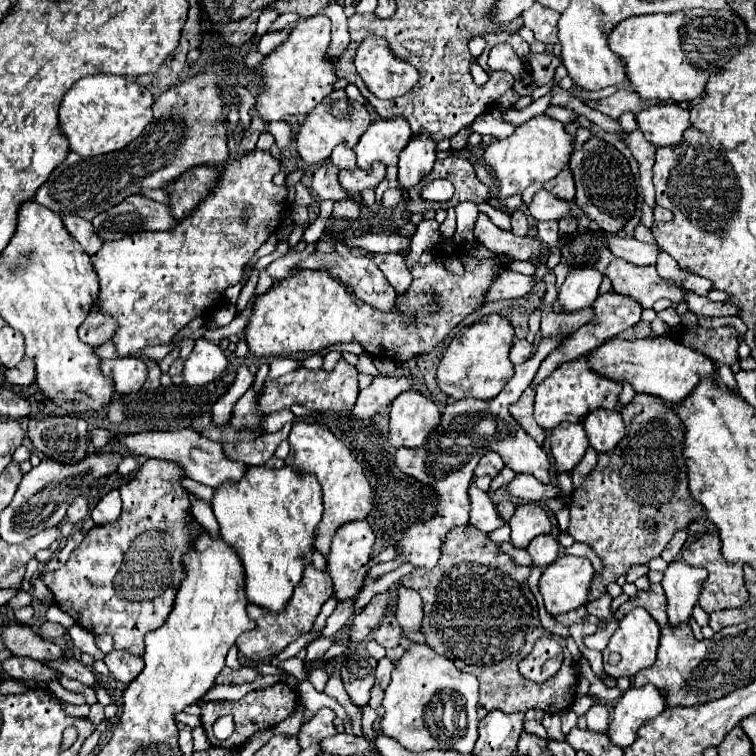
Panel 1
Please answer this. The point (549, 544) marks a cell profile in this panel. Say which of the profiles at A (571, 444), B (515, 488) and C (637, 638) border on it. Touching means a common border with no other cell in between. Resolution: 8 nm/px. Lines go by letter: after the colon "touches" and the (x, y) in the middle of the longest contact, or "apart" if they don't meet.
A: apart
B: apart
C: apart

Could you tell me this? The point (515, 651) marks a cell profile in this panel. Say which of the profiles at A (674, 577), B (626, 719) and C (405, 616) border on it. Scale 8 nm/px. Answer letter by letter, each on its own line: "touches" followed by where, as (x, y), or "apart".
A: apart
B: apart
C: touches (421, 602)

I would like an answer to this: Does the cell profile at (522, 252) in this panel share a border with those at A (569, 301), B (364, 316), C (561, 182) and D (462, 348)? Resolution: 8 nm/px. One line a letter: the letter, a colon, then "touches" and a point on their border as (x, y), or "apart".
A: apart
B: touches (503, 257)
C: apart
D: apart

